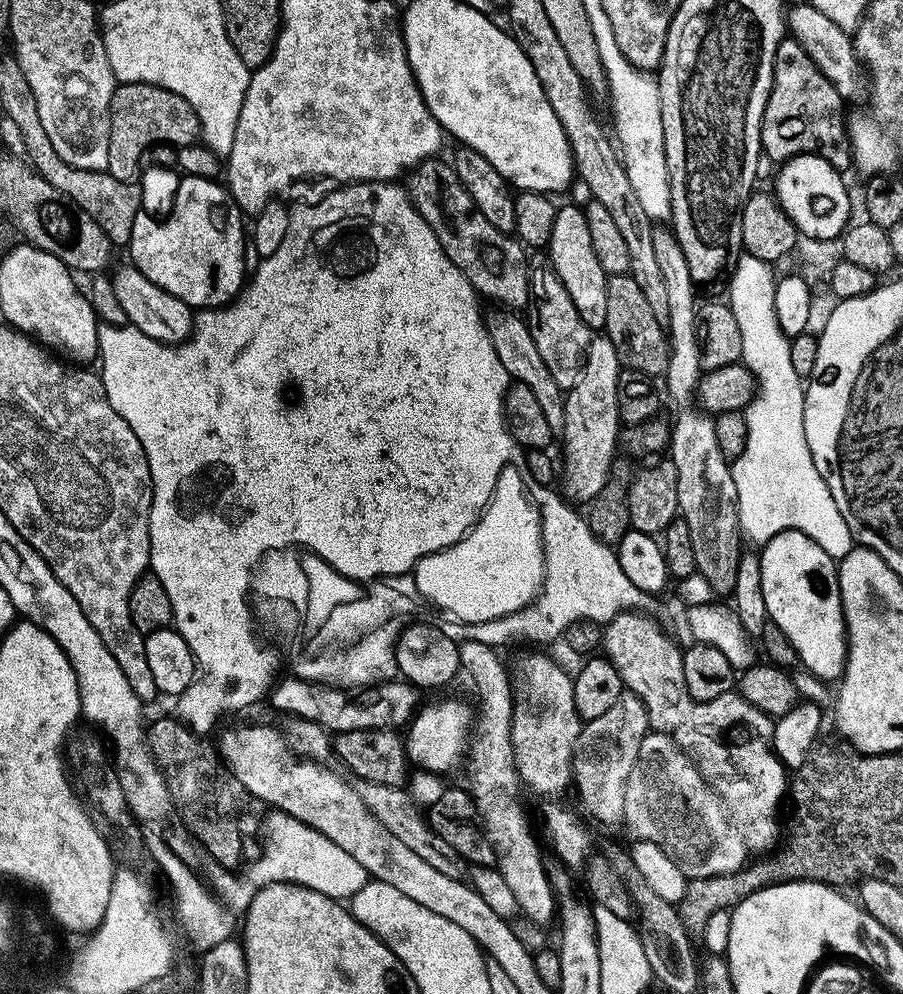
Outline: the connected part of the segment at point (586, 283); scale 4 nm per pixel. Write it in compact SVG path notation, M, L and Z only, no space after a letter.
M568 204L559 209L554 222L554 238L550 238L546 249L550 266L562 278L562 286L574 298L574 306L578 306L578 314L582 314L582 322L591 328L593 333L604 332L608 316L608 275L602 270L602 262L598 262L598 254L594 251L594 237L590 235L590 222L587 211L583 207L575 208Z

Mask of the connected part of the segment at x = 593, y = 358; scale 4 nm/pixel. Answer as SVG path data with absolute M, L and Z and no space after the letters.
M597 335L588 348L588 356L584 360L580 379L566 396L566 426L562 433L562 439L564 439L564 464L562 460L564 488L562 487L562 492L569 501L595 500L598 494L602 494L612 473L612 467L616 465L618 459L616 448L618 452L622 444L622 425L618 410L618 378L621 371L622 365L618 358L618 350L614 350L614 342L610 342L607 335Z

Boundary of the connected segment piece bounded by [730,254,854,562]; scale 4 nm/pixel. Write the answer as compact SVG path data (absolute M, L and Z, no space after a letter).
M747 254L741 255L732 276L732 300L730 306L734 310L734 318L738 318L738 326L742 326L742 350L745 368L752 371L756 380L756 396L746 409L748 418L748 445L742 458L732 464L732 477L738 486L738 502L740 503L740 530L745 541L763 546L775 536L784 532L801 532L806 534L834 561L845 560L852 552L854 541L850 526L846 526L846 518L842 518L842 510L838 510L838 502L834 502L834 494L830 494L830 486L818 474L818 466L814 466L814 458L810 454L810 446L806 442L806 422L804 411L806 402L805 381L798 378L794 370L794 361L790 359L792 340L782 332L775 314L775 292L777 279L774 278L773 265L762 262Z

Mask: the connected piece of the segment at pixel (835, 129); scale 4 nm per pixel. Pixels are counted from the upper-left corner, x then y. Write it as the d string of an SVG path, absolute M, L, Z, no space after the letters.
M785 38L778 46L778 54L774 62L774 86L770 94L770 102L766 106L766 114L762 122L762 146L767 159L787 162L795 156L821 156L834 170L842 174L853 167L852 139L848 136L848 116L844 112L845 97L832 85L830 78L818 70L814 58L806 54L806 50L795 38Z

